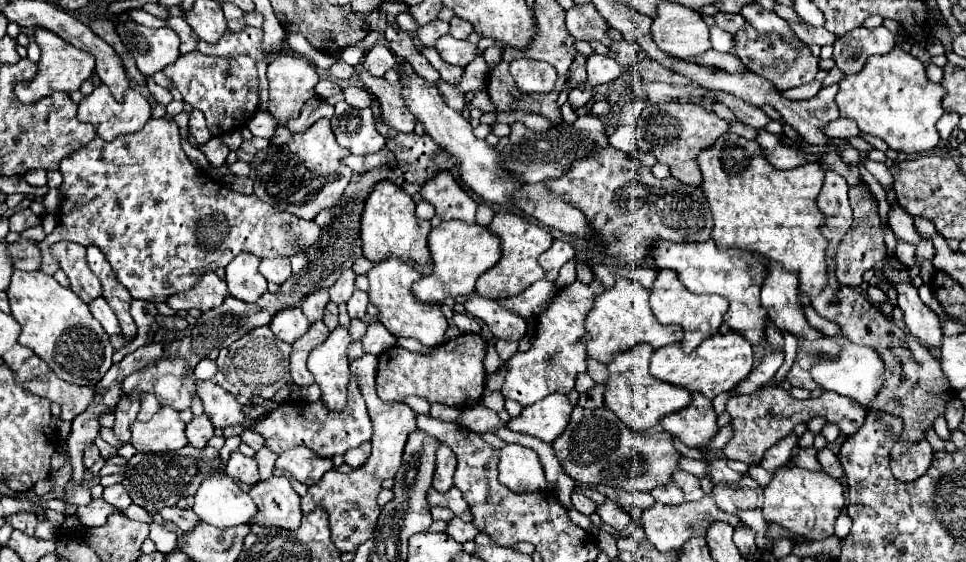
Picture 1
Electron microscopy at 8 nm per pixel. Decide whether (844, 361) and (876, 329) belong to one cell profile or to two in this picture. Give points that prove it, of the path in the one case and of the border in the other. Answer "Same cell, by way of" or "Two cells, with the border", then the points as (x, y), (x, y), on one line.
Two cells, with the border (848, 341), (855, 344), (872, 345), (884, 364), (882, 389), (880, 389), (878, 395), (874, 397), (867, 408)

